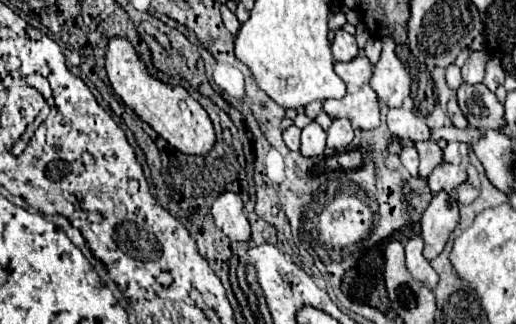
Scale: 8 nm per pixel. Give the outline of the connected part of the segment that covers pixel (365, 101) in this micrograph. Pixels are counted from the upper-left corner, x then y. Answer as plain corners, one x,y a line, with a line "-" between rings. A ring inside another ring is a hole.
359,54
351,62
335,62
335,74
347,84
347,94
341,100
325,100
323,102
323,110
331,118
345,116
351,120
353,128
361,128
361,130
371,130
371,128
379,126
379,100
377,100
377,94
373,94
373,90
369,86
371,68
373,68
371,62
363,54

